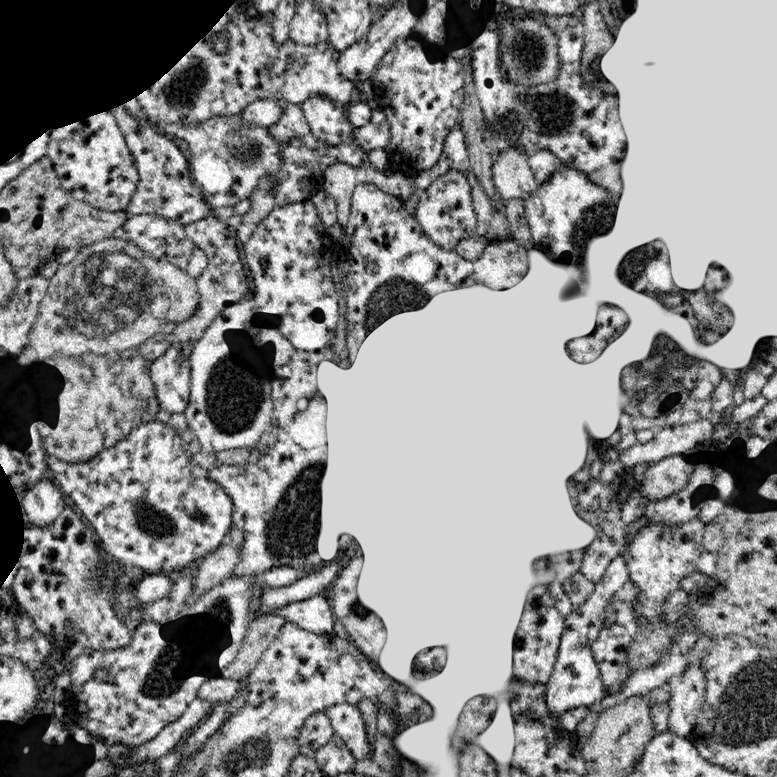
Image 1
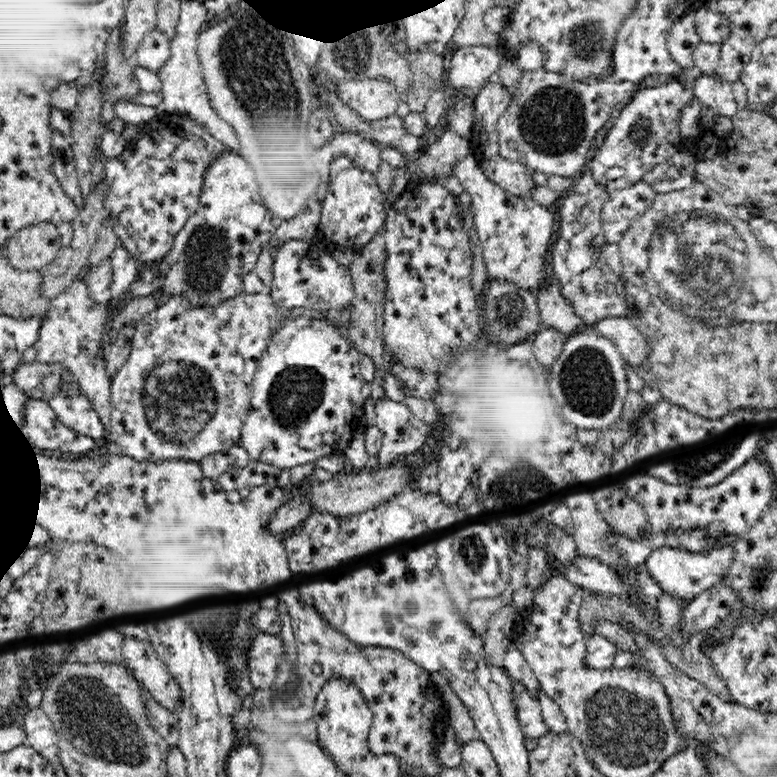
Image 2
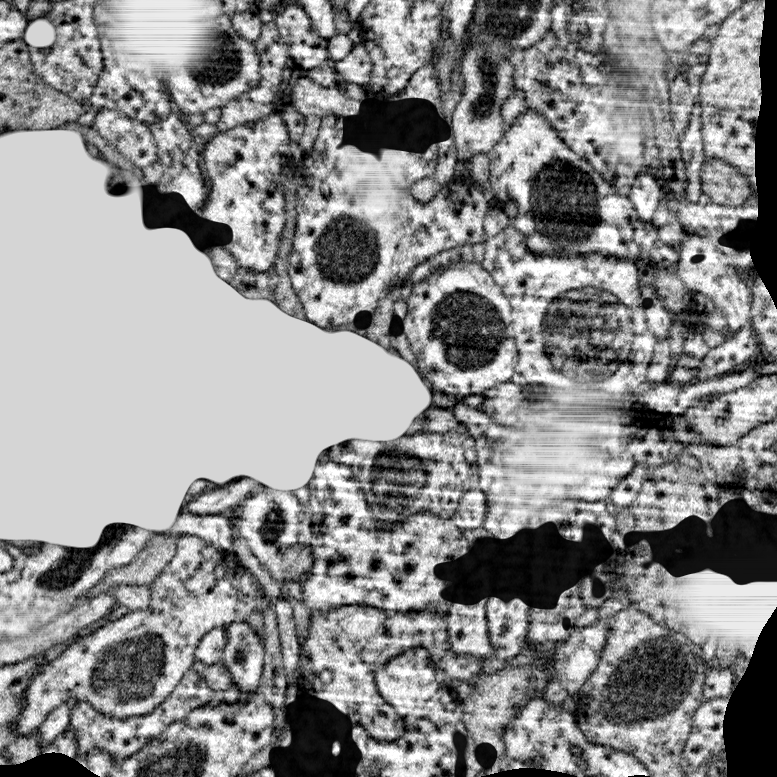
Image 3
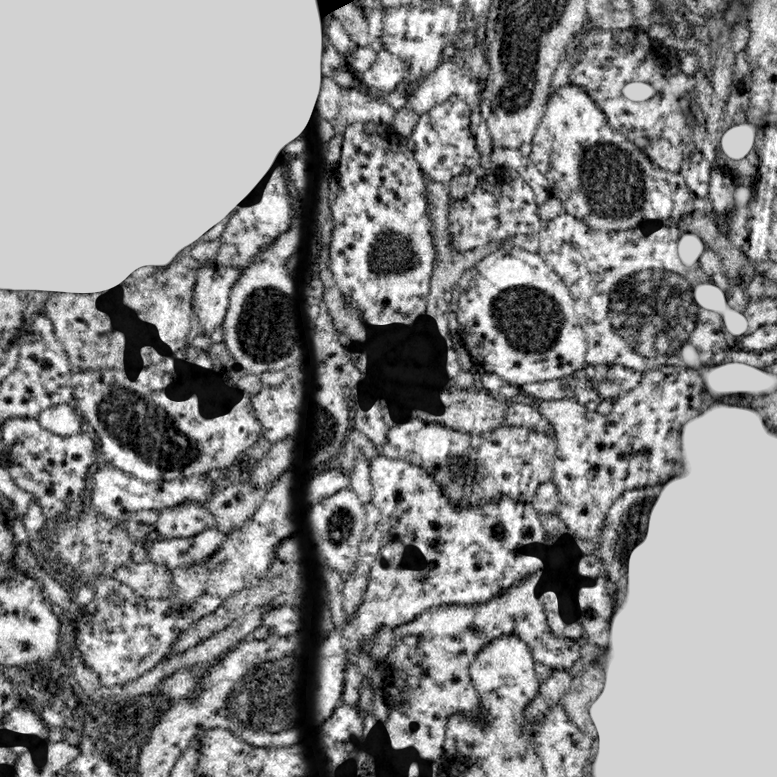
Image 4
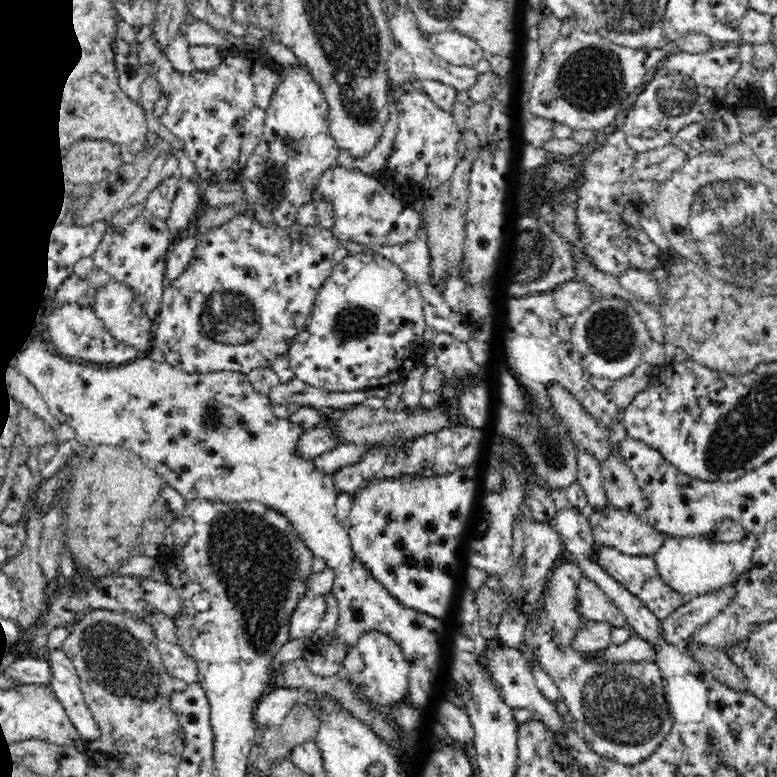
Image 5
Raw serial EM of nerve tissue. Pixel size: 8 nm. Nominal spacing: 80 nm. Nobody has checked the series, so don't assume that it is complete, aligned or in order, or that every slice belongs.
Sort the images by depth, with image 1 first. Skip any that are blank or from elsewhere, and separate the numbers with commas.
1, 3, 4, 2, 5

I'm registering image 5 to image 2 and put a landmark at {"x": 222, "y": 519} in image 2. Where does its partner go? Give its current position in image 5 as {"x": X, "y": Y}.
{"x": 265, "y": 436}

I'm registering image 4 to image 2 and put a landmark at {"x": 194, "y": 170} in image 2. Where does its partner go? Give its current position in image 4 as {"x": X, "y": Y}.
{"x": 611, "y": 89}

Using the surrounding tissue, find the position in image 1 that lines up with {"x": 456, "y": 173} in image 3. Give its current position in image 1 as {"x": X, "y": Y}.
{"x": 497, "y": 227}

